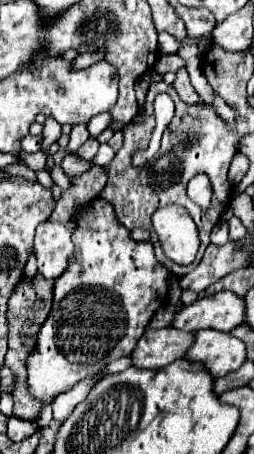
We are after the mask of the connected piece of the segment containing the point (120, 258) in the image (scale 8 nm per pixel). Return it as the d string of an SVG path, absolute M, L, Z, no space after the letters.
M93 201L87 207L87 213L75 221L77 233L73 233L75 253L71 265L59 279L55 279L53 307L37 333L35 349L27 357L27 389L43 403L43 409L37 417L41 429L51 421L49 405L59 393L69 391L81 379L103 371L113 359L125 357L133 351L153 313L165 305L169 291L171 273L155 259L153 245L129 241L129 231L117 225L111 205L105 205L105 201Z

